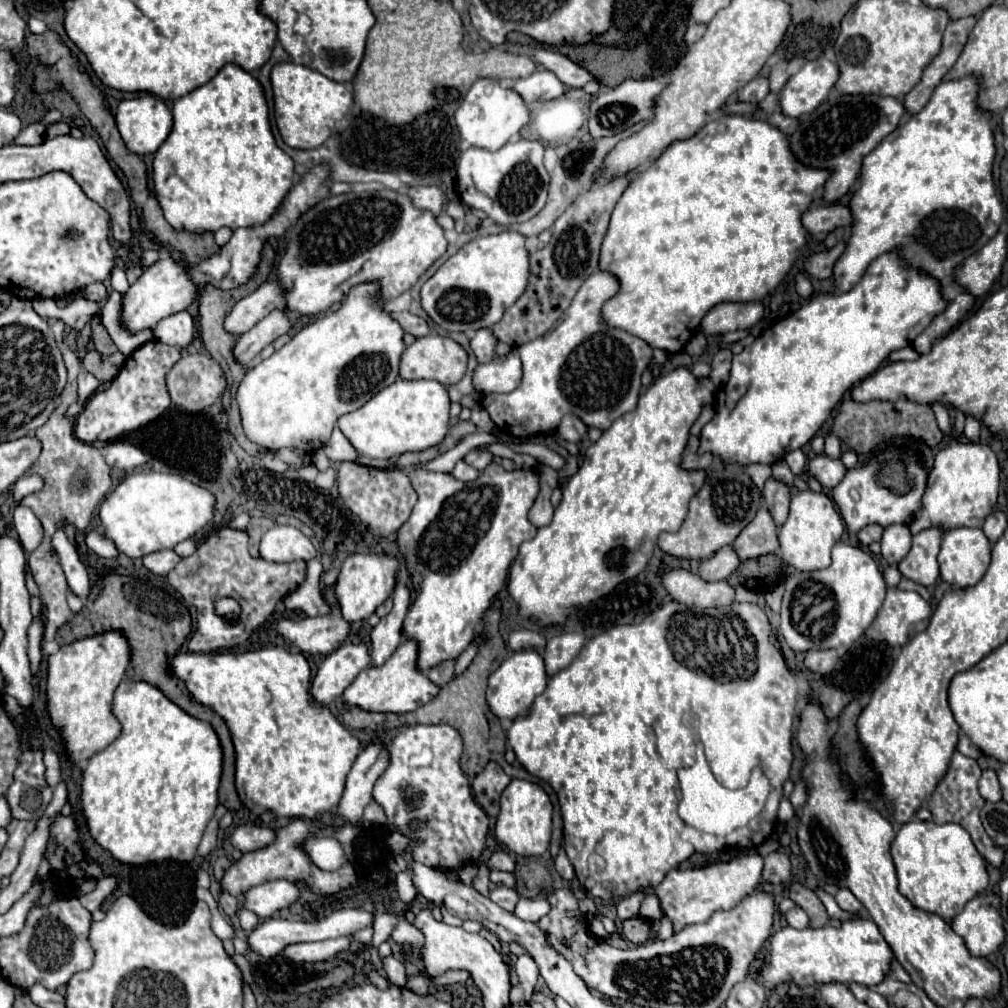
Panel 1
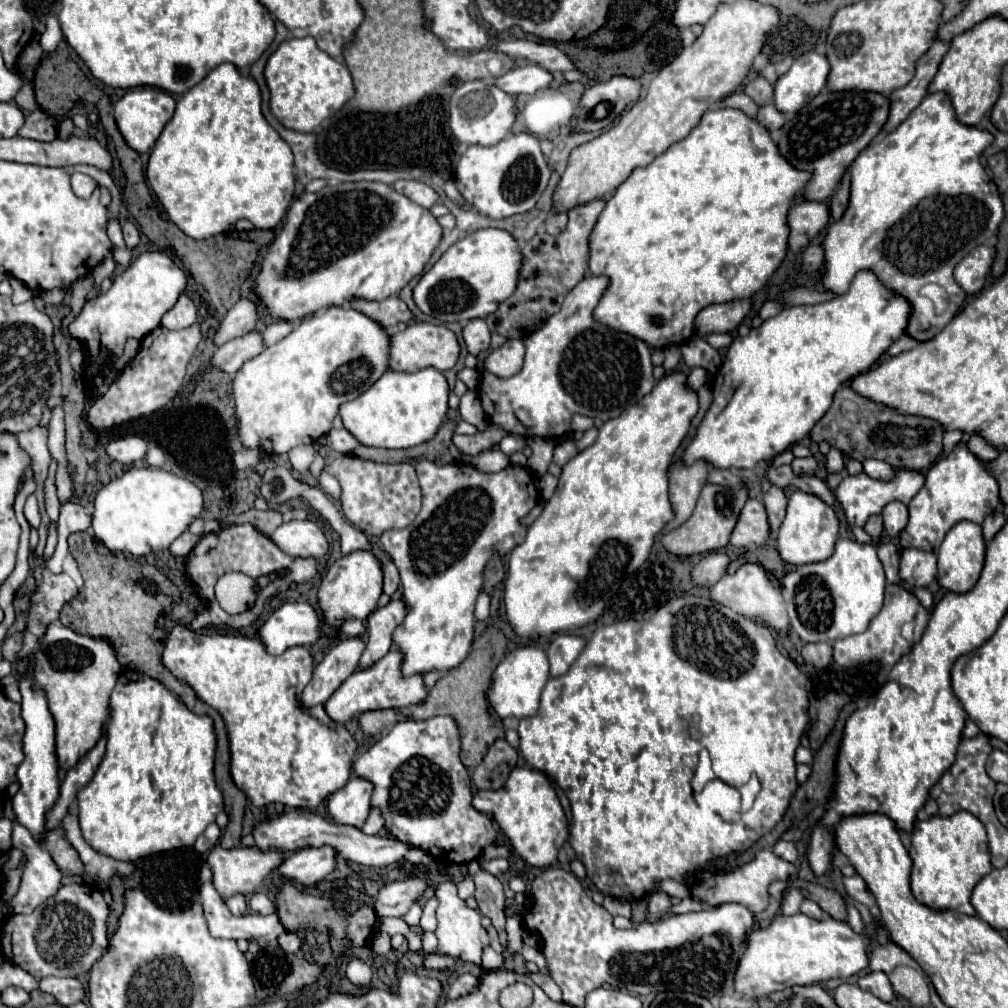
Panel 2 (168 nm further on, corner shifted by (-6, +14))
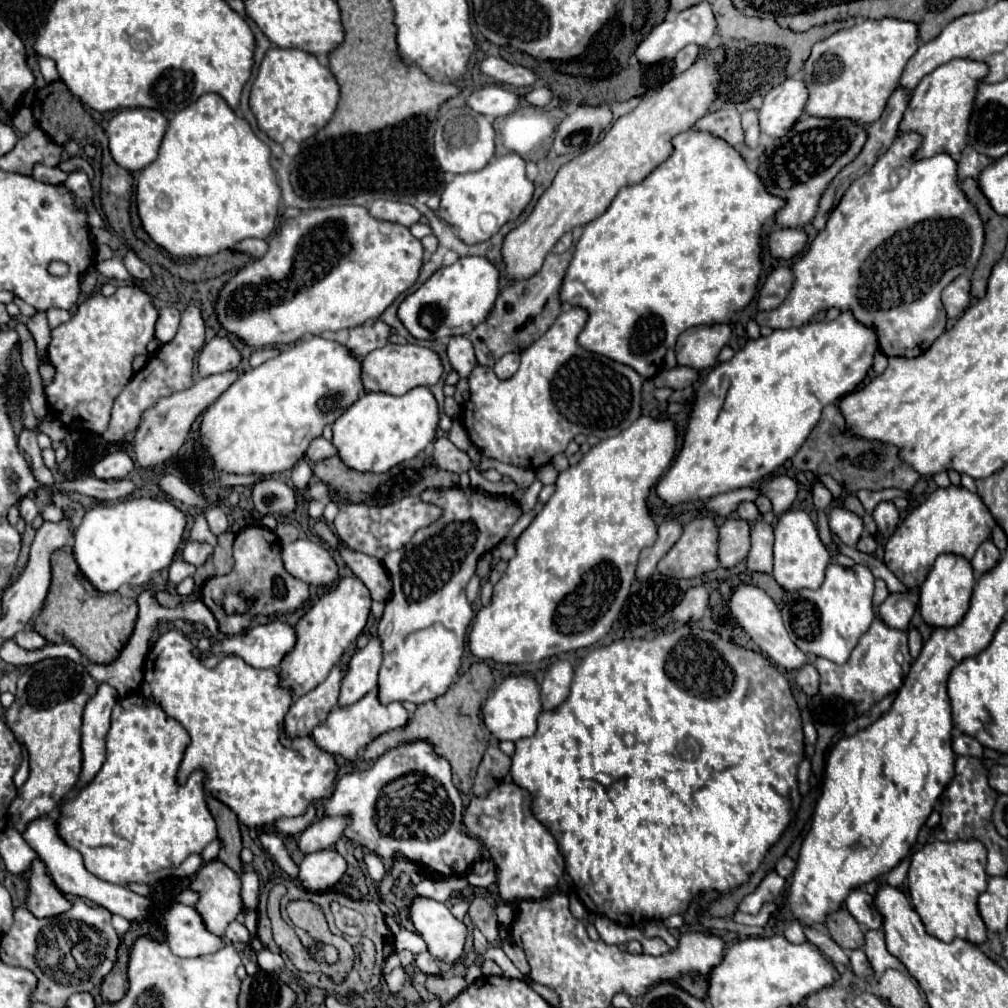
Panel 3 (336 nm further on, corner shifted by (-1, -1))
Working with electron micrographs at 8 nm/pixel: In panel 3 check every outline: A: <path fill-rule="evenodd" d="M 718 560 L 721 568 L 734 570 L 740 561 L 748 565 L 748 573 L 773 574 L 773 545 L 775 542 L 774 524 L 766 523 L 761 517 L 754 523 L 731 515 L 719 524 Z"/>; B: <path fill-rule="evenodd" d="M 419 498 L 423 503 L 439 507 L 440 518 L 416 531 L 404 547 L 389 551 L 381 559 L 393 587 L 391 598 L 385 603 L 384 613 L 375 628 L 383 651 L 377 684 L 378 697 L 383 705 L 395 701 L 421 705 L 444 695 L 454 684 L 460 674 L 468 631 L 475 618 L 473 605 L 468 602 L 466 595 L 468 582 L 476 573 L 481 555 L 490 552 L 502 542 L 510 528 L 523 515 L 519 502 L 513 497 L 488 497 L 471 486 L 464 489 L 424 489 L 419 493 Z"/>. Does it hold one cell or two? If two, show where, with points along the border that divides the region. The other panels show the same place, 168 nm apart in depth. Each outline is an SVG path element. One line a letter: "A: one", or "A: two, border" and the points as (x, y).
A: two, border (752, 523), (750, 526), (750, 548), (746, 555), (745, 563)
B: one

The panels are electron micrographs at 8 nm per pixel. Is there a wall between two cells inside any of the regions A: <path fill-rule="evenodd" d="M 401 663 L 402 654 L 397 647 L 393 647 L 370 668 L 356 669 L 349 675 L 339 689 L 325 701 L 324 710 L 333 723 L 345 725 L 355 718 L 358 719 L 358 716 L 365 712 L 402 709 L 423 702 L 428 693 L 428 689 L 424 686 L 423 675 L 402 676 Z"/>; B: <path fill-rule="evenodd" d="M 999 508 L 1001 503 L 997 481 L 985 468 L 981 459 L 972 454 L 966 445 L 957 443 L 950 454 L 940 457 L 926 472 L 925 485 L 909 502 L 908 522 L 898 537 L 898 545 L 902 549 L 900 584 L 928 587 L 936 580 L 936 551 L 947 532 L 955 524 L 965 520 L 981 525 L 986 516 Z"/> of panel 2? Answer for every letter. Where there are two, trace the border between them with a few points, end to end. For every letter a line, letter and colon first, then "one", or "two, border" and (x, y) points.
A: one
B: two, border (902, 549), (915, 547), (935, 553)

